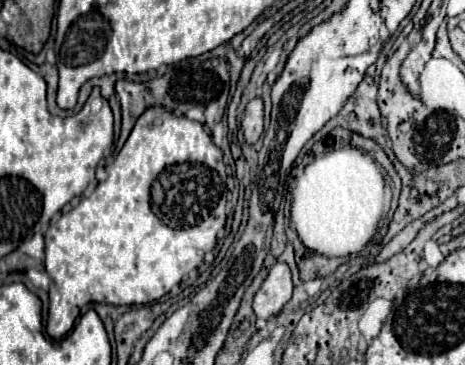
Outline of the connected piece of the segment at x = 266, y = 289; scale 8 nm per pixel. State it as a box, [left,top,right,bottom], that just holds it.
[253,262,293,320]

